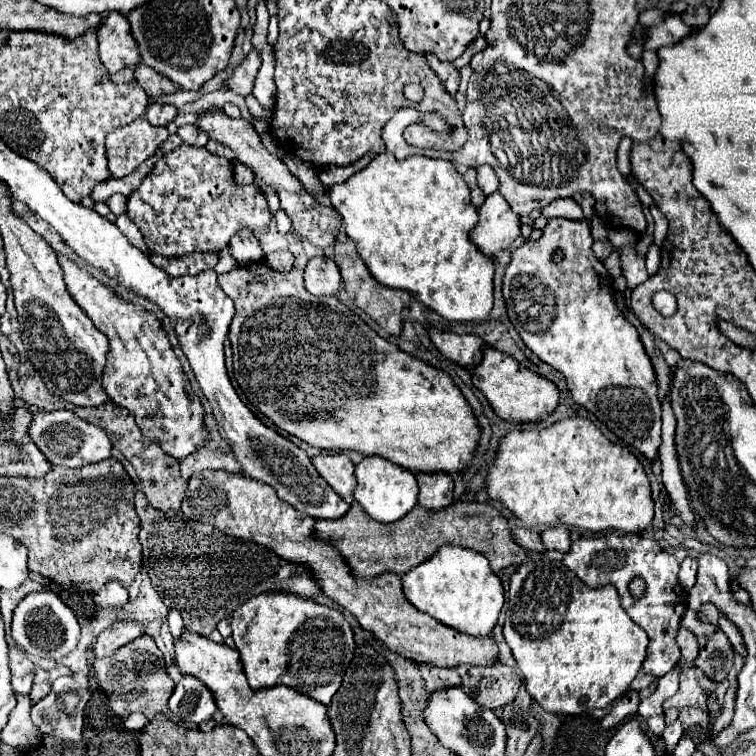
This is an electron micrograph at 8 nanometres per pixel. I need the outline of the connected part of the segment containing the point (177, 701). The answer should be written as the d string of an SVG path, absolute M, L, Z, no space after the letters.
M183 677L169 699L169 711L173 715L177 715L181 721L191 721L197 725L209 721L215 709L211 691L195 677Z

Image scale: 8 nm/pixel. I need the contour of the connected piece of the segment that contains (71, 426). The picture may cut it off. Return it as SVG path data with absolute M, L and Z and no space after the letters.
M67 409L35 413L31 427L29 427L29 435L51 465L83 467L83 465L97 463L97 461L111 457L111 441L107 433L101 427L85 423L73 411L67 411Z

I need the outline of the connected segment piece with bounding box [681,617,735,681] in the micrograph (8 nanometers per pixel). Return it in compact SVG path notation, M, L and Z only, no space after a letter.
M693 617L681 619L683 627L693 631L699 639L699 657L695 659L695 667L703 669L703 673L713 681L723 681L733 667L733 645L719 625L695 621Z

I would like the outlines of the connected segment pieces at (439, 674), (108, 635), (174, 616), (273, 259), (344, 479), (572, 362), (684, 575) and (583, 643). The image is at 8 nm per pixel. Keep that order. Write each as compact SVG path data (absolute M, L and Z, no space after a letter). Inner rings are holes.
M417 663L417 669L421 671L421 677L425 679L425 689L427 691L445 689L445 687L453 687L453 685L461 683L455 669L437 669L437 667L425 665L425 663Z
M127 621L127 623L113 623L109 629L105 629L99 637L97 637L97 643L93 647L95 655L99 659L105 659L113 653L117 653L117 649L121 649L125 643L131 643L135 637L143 635L143 627L139 627L137 623L133 621Z
M175 609L169 611L169 615L167 615L167 623L169 623L169 629L171 629L171 635L173 635L173 637L179 637L179 635L185 631L185 627L183 627L183 619L181 619L179 611L175 611Z
M275 251L271 255L267 255L269 267L273 267L279 273L287 273L293 267L293 255L289 251Z
M343 453L321 455L313 459L313 465L317 467L319 475L335 489L335 493L341 495L341 499L347 499L347 501L353 499L355 465L347 455Z
M549 219L547 227L543 229L543 235L537 241L525 241L525 245L521 245L519 249L511 251L511 261L505 269L503 275L503 297L505 297L505 307L507 307L507 315L509 321L513 323L513 327L517 329L517 333L521 335L523 343L545 363L549 363L551 367L555 367L567 381L567 387L571 391L571 397L575 403L583 405L587 411L591 411L599 421L603 421L619 439L623 439L627 445L633 445L635 449L639 449L649 461L653 461L657 457L657 447L661 443L661 403L657 399L657 383L655 383L655 373L651 367L651 361L643 349L643 343L639 339L637 329L619 313L619 309L615 307L615 301L611 297L611 277L607 275L607 269L603 267L603 263L593 255L591 251L593 245L593 237L591 237L591 225L587 219L581 221L573 221L573 219ZM555 249L563 251L563 261L561 263L551 263L551 255Z
M685 557L681 561L681 571L679 571L679 583L689 591L695 585L695 577L697 577L697 559L693 557Z
M527 561L511 575L503 635L521 669L527 693L541 709L565 715L581 715L589 709L607 707L621 697L639 673L649 643L645 629L623 611L615 587L589 589L561 561Z

